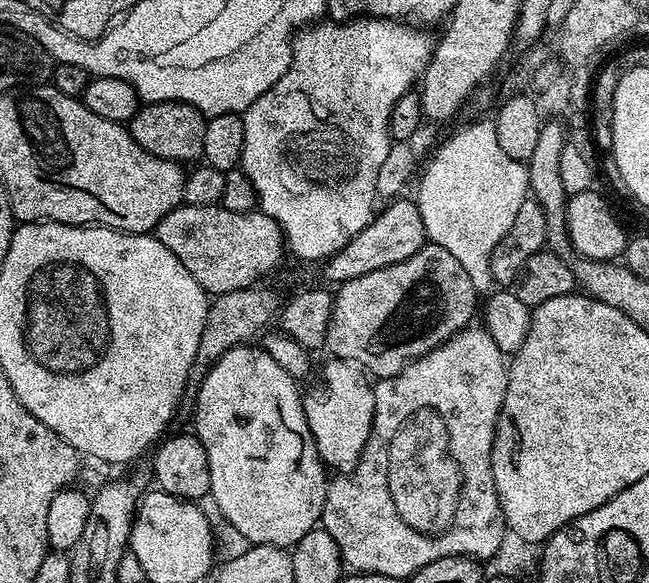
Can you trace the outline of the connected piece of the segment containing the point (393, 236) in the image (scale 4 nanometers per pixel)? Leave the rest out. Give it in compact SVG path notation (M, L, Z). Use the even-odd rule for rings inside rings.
M396 198L385 203L388 205L384 209L381 207L373 215L371 222L358 234L354 234L354 238L350 238L350 242L346 242L346 246L342 246L342 250L338 250L323 261L321 268L324 269L321 270L320 276L324 280L329 280L329 282L324 282L332 286L339 286L354 278L362 278L362 274L370 274L370 270L382 270L382 266L394 266L398 262L406 262L406 258L410 258L414 254L418 254L418 250L426 243L422 214L418 214L415 199L404 199Z

